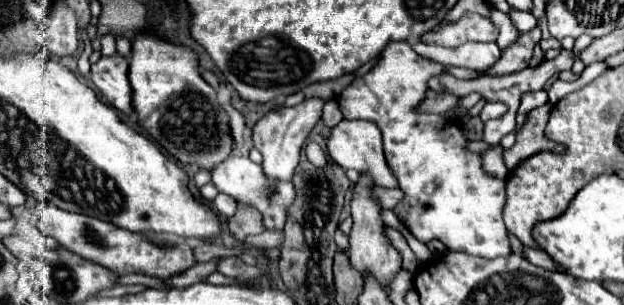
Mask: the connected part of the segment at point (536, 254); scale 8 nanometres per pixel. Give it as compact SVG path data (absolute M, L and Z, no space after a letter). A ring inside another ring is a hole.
M524 246L524 256L532 262L532 264L536 264L536 266L542 266L542 268L546 268L546 270L562 270L562 268L558 268L558 266L554 266L554 262L550 262L550 258L546 256L546 252L542 252L542 250L532 250L532 248L528 248L528 246Z

